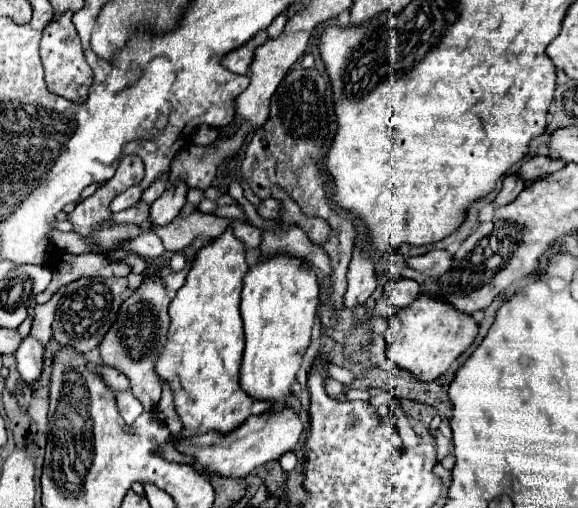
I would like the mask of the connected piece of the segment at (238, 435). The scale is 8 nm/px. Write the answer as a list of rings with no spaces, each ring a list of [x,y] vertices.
[[[282,408],[282,410],[268,410],[260,416],[250,416],[240,430],[234,430],[230,434],[214,434],[208,432],[204,436],[194,436],[188,440],[176,442],[176,448],[184,454],[190,454],[196,458],[196,466],[204,468],[210,474],[224,474],[224,476],[246,476],[254,468],[278,460],[284,452],[294,450],[298,444],[298,438],[302,434],[304,426],[300,422],[300,416],[292,408]]]

